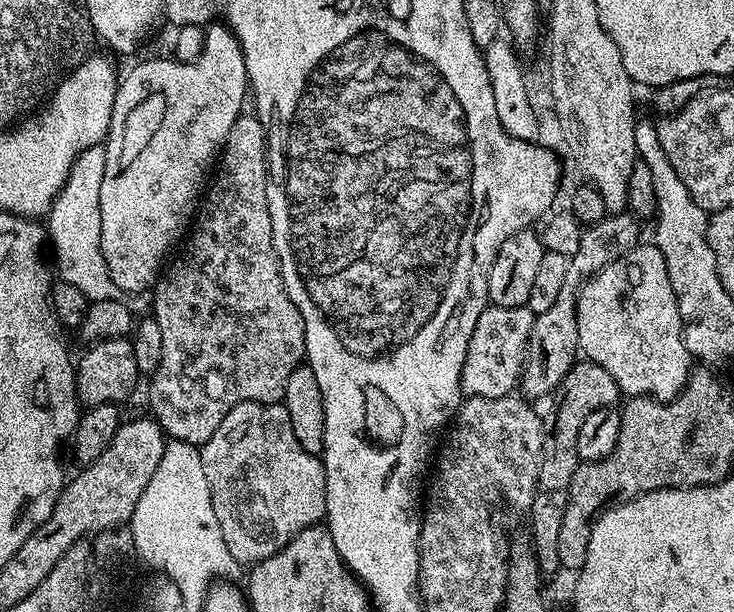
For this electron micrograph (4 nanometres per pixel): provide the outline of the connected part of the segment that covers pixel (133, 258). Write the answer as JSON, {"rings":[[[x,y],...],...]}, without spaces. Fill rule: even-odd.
{"rings":[[[212,22],[207,25],[202,54],[198,54],[198,58],[193,60],[167,59],[148,60],[145,64],[138,65],[125,80],[123,77],[117,83],[114,110],[110,118],[106,143],[103,145],[106,170],[102,174],[102,194],[98,194],[98,202],[102,210],[102,242],[100,245],[102,246],[102,258],[106,258],[106,266],[110,270],[110,278],[114,278],[114,282],[125,294],[144,292],[147,288],[149,291],[155,285],[158,277],[161,275],[162,265],[165,263],[164,255],[172,247],[174,247],[173,249],[177,247],[178,241],[185,235],[189,225],[193,223],[194,213],[198,208],[198,201],[201,199],[202,193],[206,188],[206,181],[209,179],[214,165],[219,161],[221,150],[224,149],[226,134],[230,134],[230,126],[234,126],[234,122],[242,115],[242,98],[250,91],[248,71],[246,70],[244,55],[242,54],[242,46],[235,34],[232,33],[232,29],[223,22]]]}

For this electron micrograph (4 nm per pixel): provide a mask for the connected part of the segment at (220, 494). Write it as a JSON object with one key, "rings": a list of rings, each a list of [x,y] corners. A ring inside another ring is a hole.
{"rings":[[[246,402],[234,406],[200,448],[200,457],[206,482],[210,482],[214,518],[222,526],[226,550],[230,550],[237,565],[269,560],[302,530],[317,527],[325,519],[323,459],[302,450],[283,403]]]}

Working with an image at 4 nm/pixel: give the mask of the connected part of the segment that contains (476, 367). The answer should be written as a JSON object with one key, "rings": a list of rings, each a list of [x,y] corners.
{"rings":[[[489,306],[482,310],[468,343],[460,375],[460,391],[465,397],[502,398],[517,391],[526,363],[528,339],[532,333],[532,311],[523,308]]]}

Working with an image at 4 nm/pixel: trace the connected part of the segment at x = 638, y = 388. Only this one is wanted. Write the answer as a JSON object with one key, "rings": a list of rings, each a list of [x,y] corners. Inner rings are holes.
{"rings":[[[655,243],[637,244],[634,250],[610,262],[610,266],[589,278],[580,289],[576,313],[579,351],[602,366],[602,370],[608,371],[625,397],[653,396],[656,400],[671,402],[688,385],[694,360],[684,345],[684,327],[678,314],[674,290],[670,286],[670,274],[666,274],[666,258],[662,258],[662,250],[658,250]]]}

